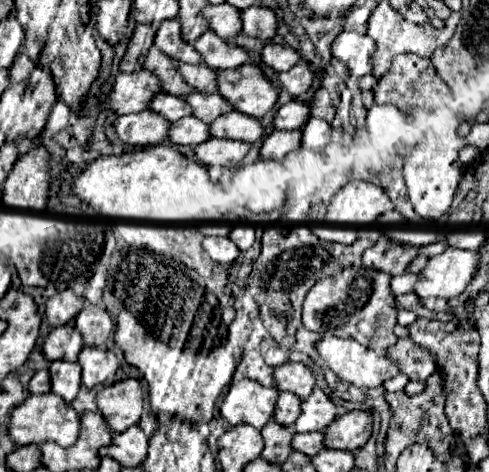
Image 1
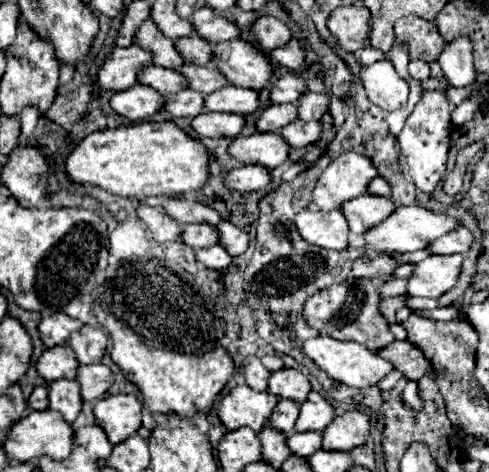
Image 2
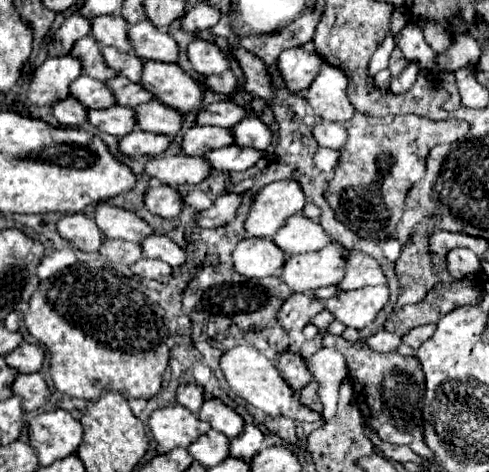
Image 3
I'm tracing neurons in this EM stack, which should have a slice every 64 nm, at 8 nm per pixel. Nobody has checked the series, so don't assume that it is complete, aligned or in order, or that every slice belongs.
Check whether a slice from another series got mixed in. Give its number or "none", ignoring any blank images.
none

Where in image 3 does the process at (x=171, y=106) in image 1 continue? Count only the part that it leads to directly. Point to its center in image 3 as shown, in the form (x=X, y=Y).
(x=91, y=92)

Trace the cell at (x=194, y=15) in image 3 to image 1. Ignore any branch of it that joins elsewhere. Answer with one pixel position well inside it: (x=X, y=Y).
(x=258, y=22)

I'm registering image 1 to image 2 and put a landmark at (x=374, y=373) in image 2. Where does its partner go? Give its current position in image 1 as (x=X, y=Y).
(x=373, y=375)

